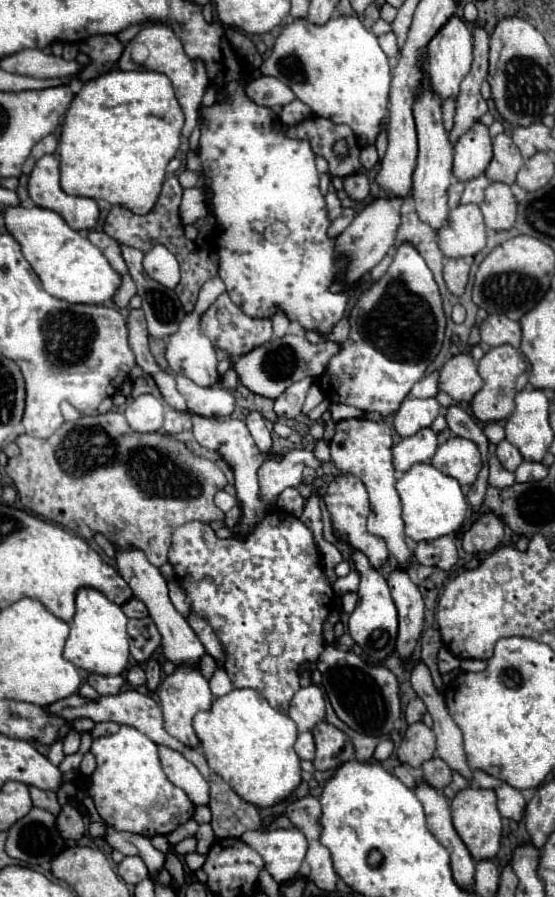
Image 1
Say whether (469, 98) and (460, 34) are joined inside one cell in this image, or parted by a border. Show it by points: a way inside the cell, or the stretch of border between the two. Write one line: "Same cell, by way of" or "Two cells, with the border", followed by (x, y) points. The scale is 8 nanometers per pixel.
Two cells, with the border (455, 98), (459, 95), (461, 82), (466, 78), (466, 75), (468, 75), (468, 73), (471, 71), (471, 66), (473, 63), (472, 27)

